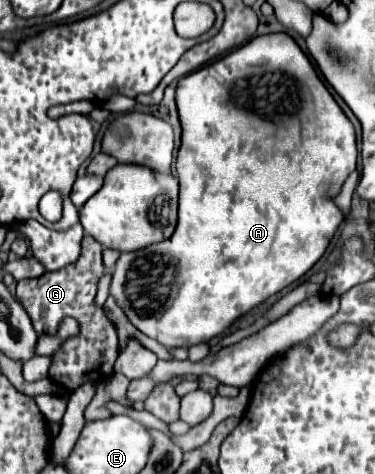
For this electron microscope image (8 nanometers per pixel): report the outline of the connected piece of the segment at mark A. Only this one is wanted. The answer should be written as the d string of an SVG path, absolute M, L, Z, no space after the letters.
M267 34L249 40L245 46L229 52L227 56L191 72L189 76L179 80L177 86L177 108L183 126L181 148L177 152L177 178L179 178L179 224L177 230L169 240L153 244L149 248L121 254L115 264L109 294L115 298L117 306L125 312L129 322L147 334L149 338L157 340L167 348L181 348L181 346L195 346L203 342L211 342L215 336L223 334L237 318L265 302L269 296L281 292L291 282L299 280L327 250L331 238L335 236L339 224L345 220L345 214L335 204L335 196L341 192L343 182L355 170L357 164L357 146L355 146L355 128L349 118L343 114L331 92L319 80L315 68L311 66L309 58L303 50L295 44L289 34Z

